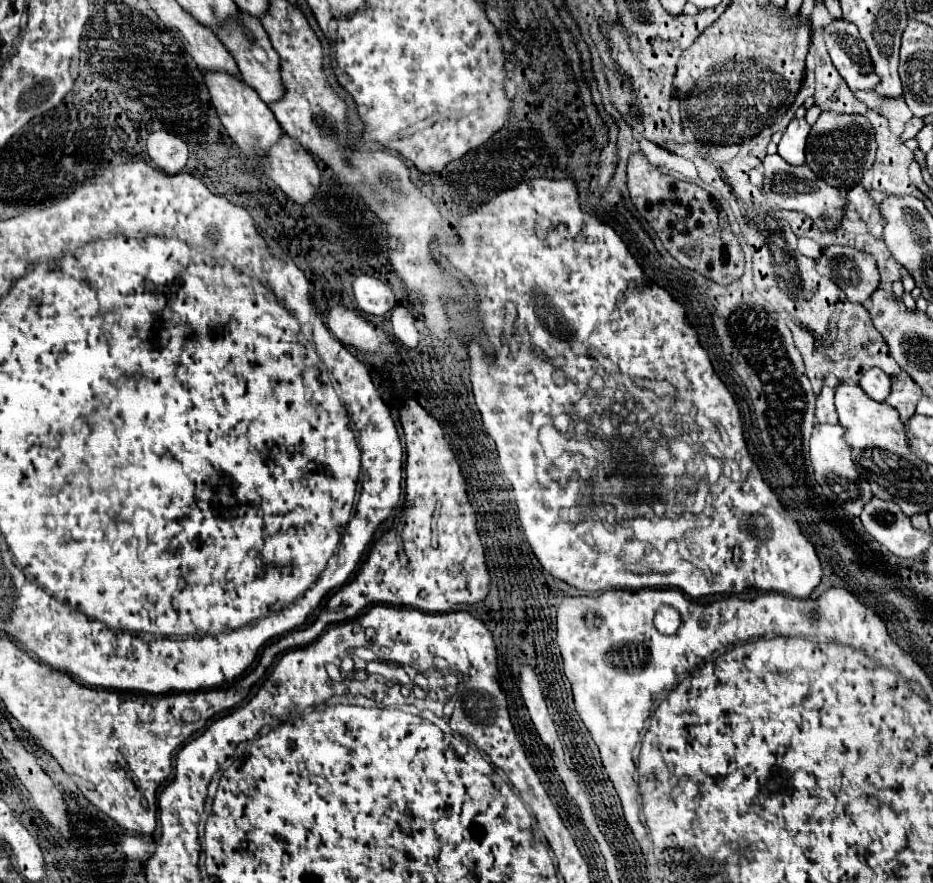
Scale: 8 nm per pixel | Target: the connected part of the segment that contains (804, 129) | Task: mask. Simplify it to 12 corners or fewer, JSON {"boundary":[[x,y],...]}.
{"boundary":[[792,120],[778,144],[778,154],[792,166],[806,164],[804,148],[810,126]]}

